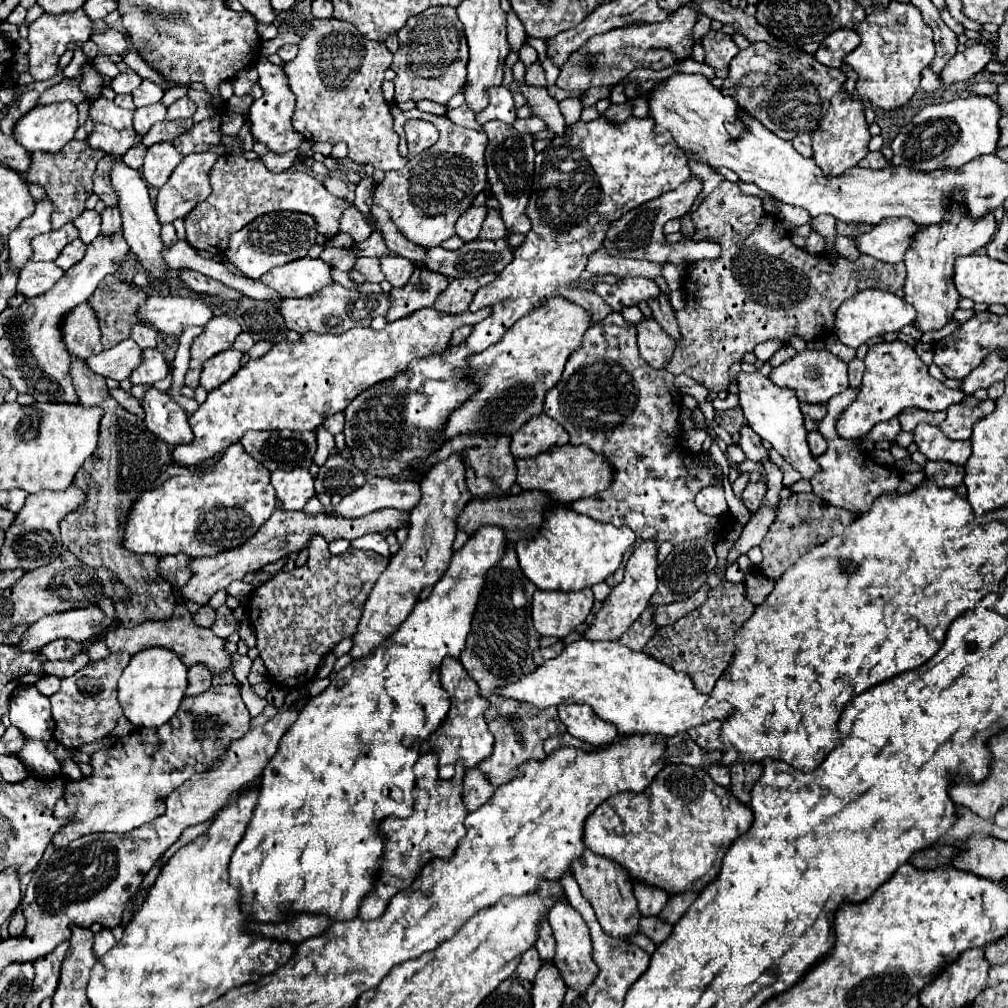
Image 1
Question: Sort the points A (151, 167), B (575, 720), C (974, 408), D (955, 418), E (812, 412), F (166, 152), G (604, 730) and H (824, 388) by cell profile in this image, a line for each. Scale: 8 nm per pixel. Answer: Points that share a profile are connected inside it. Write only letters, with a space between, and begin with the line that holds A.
A F
B G
C D
E
H

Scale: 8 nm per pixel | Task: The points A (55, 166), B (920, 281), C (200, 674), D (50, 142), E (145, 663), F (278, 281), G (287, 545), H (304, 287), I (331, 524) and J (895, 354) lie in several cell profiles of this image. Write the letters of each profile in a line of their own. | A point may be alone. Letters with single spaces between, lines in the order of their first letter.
A
B
C
D
E
F H
G I
J

